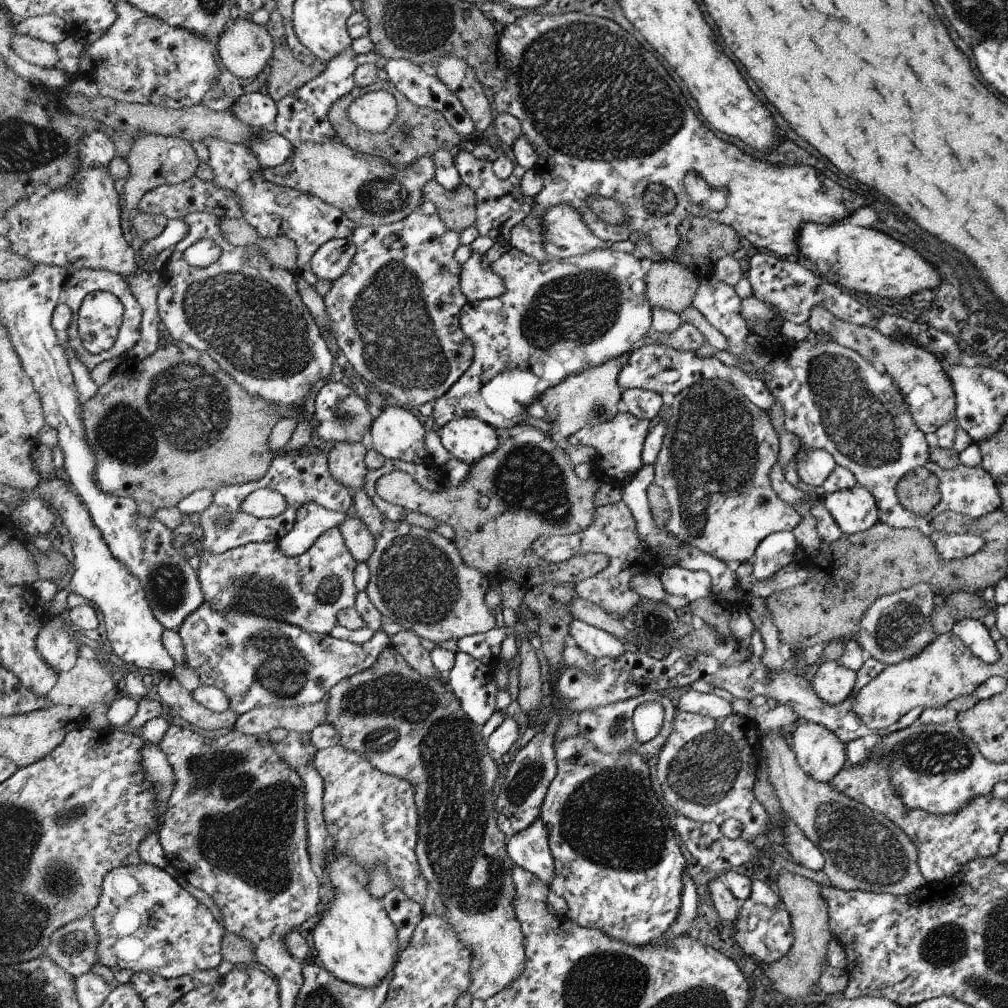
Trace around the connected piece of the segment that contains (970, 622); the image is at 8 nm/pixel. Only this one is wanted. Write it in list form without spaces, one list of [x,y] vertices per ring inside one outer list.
[[[962,617],[954,623],[952,631],[972,648],[977,657],[988,664],[999,659],[998,645],[992,640],[989,630],[980,619]]]

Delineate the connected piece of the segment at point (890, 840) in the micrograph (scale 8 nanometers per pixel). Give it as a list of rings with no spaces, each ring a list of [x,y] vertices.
[[[781,729],[771,730],[767,734],[761,732],[761,746],[765,753],[765,772],[779,797],[784,816],[790,817],[824,855],[823,872],[834,887],[845,891],[870,891],[898,896],[918,890],[927,883],[917,863],[917,844],[893,820],[846,796],[830,783],[817,781],[812,775],[805,773],[789,744],[788,735],[783,734]]]

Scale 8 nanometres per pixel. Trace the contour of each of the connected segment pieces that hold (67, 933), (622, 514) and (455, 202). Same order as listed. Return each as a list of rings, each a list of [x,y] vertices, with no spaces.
[[[86,916],[56,931],[46,955],[78,978],[97,962],[98,944],[95,921]]]
[[[615,502],[595,510],[594,522],[582,532],[572,535],[550,535],[534,542],[534,551],[539,557],[551,563],[566,562],[576,555],[598,553],[609,558],[609,565],[593,577],[588,577],[571,585],[574,594],[601,606],[611,615],[622,620],[631,620],[632,608],[640,596],[628,588],[630,579],[639,574],[655,574],[659,577],[661,568],[667,564],[653,550],[650,550],[637,535],[636,521],[625,502]]]
[[[434,178],[422,191],[424,200],[436,206],[436,214],[452,231],[461,233],[475,224],[475,194],[463,182],[457,190],[448,191]]]

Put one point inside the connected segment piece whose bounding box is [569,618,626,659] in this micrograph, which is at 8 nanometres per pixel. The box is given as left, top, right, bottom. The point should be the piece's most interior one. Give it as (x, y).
(598, 643)

